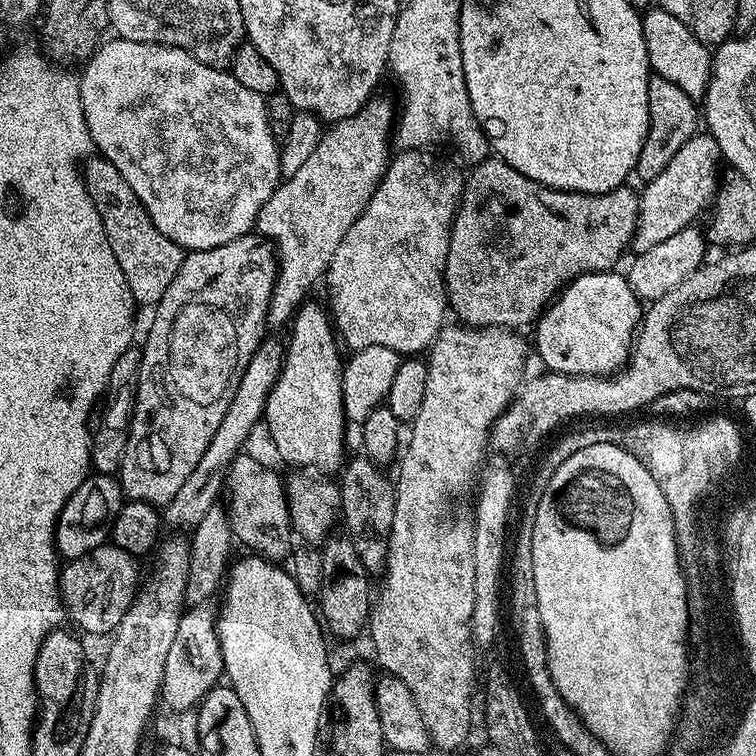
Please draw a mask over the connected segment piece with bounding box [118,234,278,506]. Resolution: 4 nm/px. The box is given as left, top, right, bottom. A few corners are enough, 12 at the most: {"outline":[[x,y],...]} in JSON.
{"outline":[[275,247],[188,252],[154,305],[128,500],[194,474],[269,327]]}

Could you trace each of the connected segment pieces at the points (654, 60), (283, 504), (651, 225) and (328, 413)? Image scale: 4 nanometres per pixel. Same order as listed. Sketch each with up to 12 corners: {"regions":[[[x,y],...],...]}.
{"regions":[[[643,13],[649,69],[697,102],[712,80],[709,45],[689,21]],[[249,454],[226,477],[232,535],[280,562],[293,551],[285,481]],[[697,134],[643,185],[633,253],[693,227],[718,196],[718,142]],[[301,304],[263,423],[286,463],[346,460],[341,345]]]}

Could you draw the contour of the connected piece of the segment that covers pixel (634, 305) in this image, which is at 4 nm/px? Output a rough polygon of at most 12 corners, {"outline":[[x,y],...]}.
{"outline":[[623,271],[580,276],[540,313],[549,372],[628,362],[642,300]]}

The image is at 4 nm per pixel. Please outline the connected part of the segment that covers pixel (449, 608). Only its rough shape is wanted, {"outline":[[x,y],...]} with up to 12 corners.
{"outline":[[445,326],[367,631],[428,738],[472,728],[468,492],[523,335]]}

